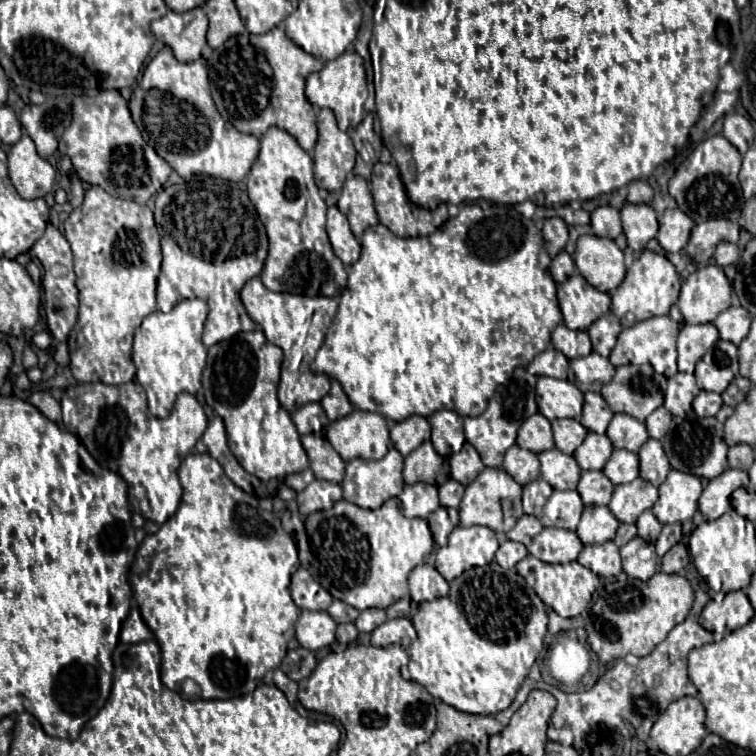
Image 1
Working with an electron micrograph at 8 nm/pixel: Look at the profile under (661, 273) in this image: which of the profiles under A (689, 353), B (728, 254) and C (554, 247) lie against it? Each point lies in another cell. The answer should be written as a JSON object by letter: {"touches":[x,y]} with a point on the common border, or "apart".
{"A":"apart","B":"apart","C":"apart"}

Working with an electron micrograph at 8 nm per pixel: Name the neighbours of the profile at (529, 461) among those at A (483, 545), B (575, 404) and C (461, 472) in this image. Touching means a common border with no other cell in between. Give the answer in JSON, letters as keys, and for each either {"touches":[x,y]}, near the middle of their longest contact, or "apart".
{"A":"apart","B":"apart","C":"apart"}

